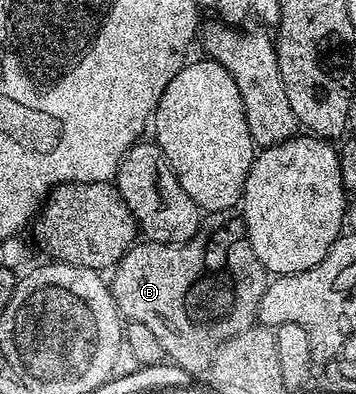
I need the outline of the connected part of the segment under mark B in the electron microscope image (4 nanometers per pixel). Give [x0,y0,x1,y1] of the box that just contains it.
[109,212,269,376]

